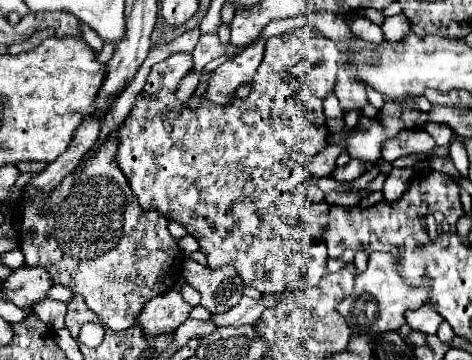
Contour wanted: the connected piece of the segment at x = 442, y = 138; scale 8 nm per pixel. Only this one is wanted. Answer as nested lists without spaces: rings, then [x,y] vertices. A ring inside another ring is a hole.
[[[427,122],[423,128],[425,128],[429,134],[433,134],[433,138],[435,138],[435,142],[437,142],[437,146],[449,146],[451,138],[455,136],[455,130],[453,130],[453,128],[449,128],[447,124]]]

